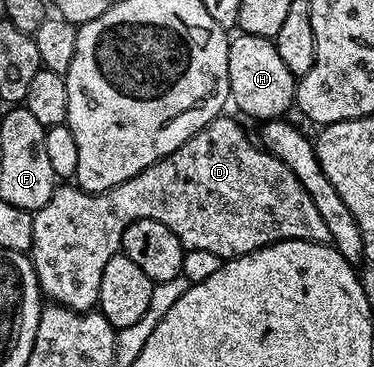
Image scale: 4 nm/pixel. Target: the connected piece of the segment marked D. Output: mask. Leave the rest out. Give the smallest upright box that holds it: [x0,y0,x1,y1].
[29,117,329,313]

